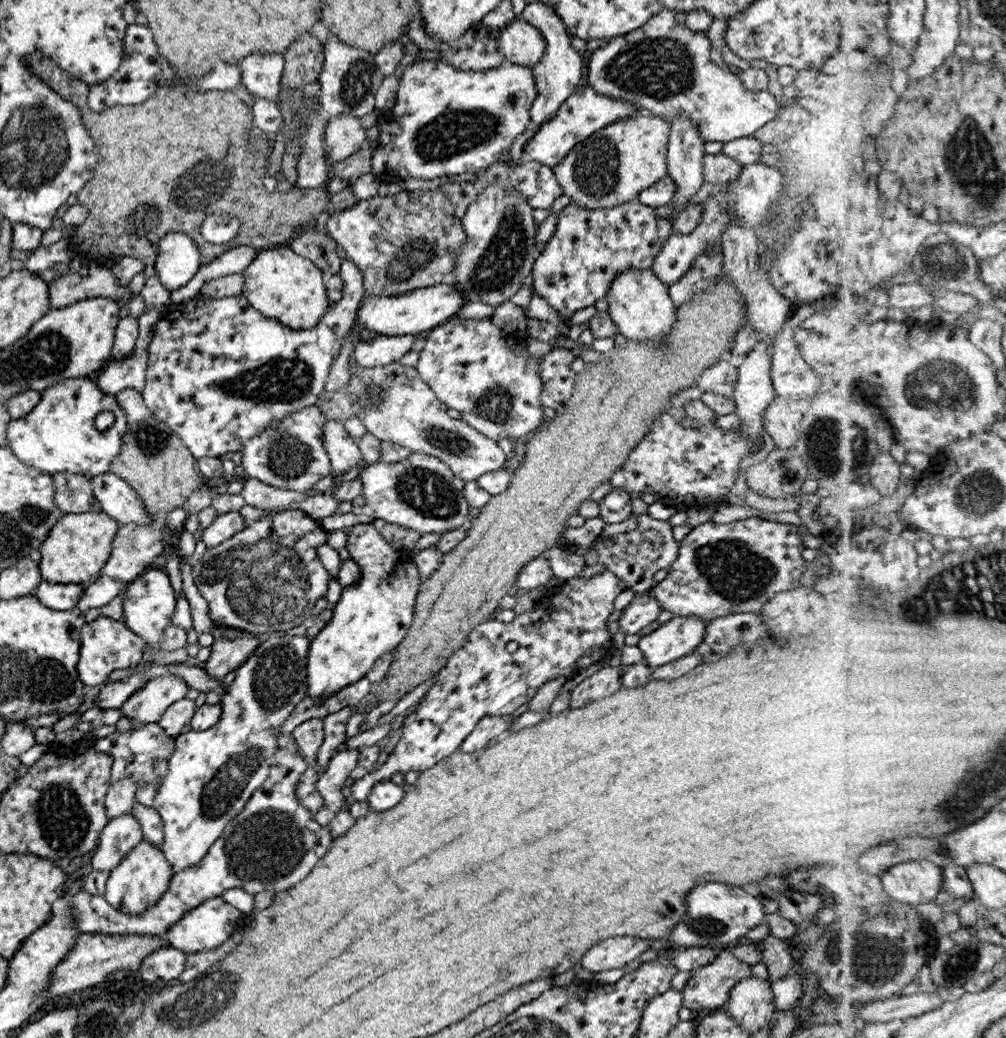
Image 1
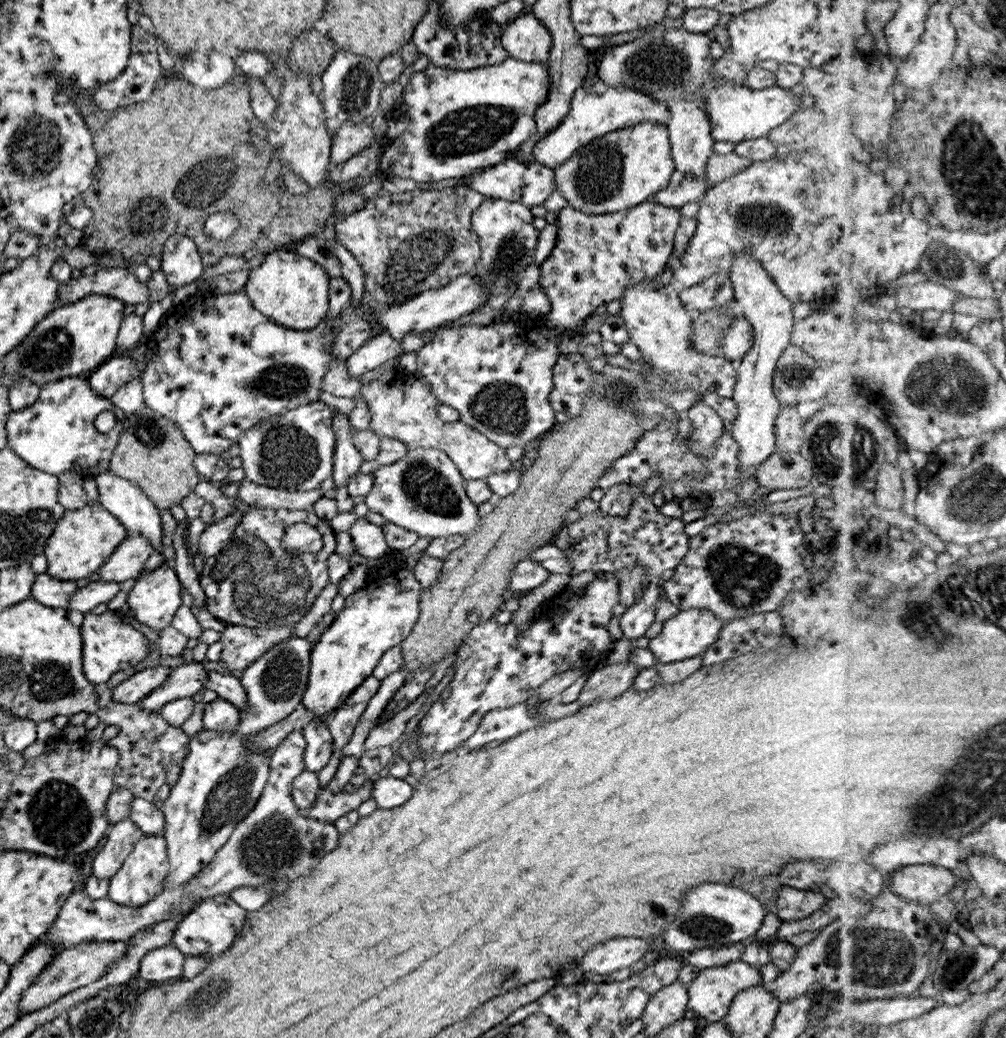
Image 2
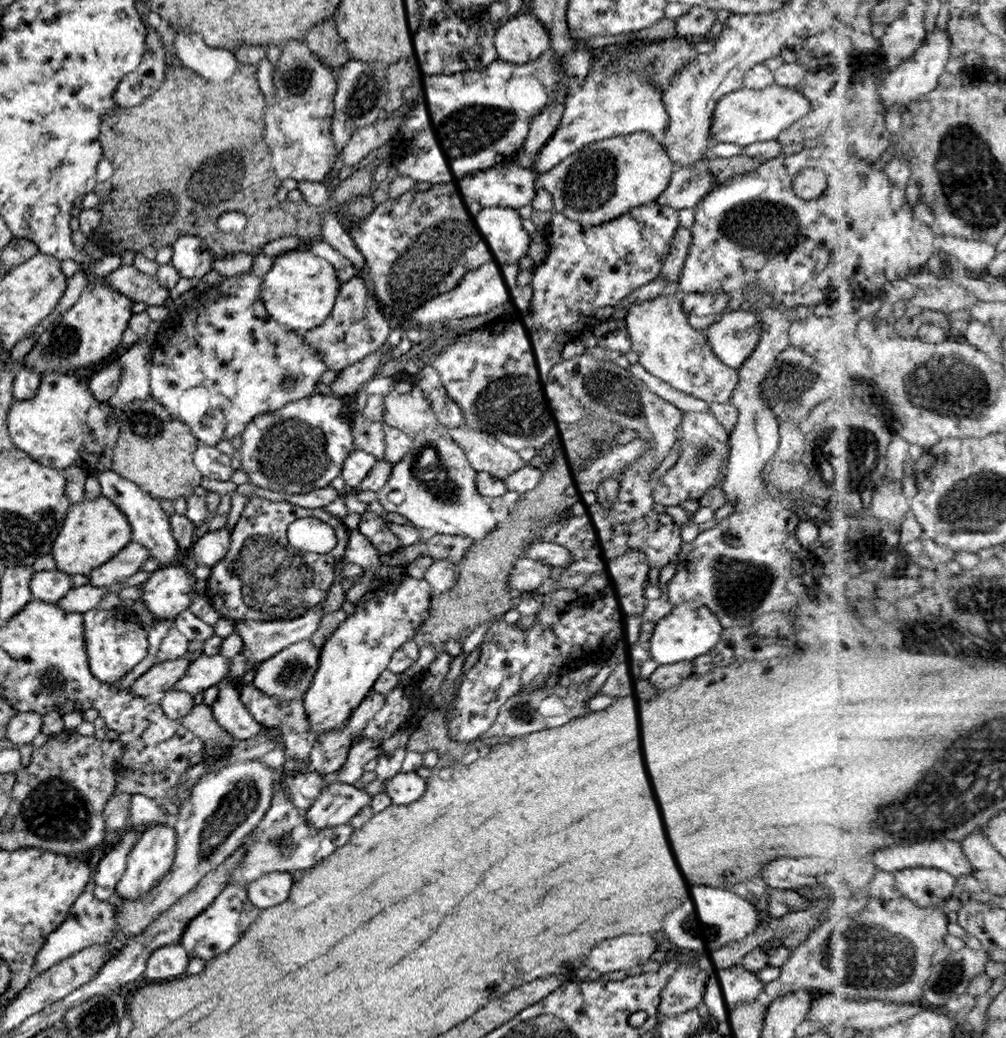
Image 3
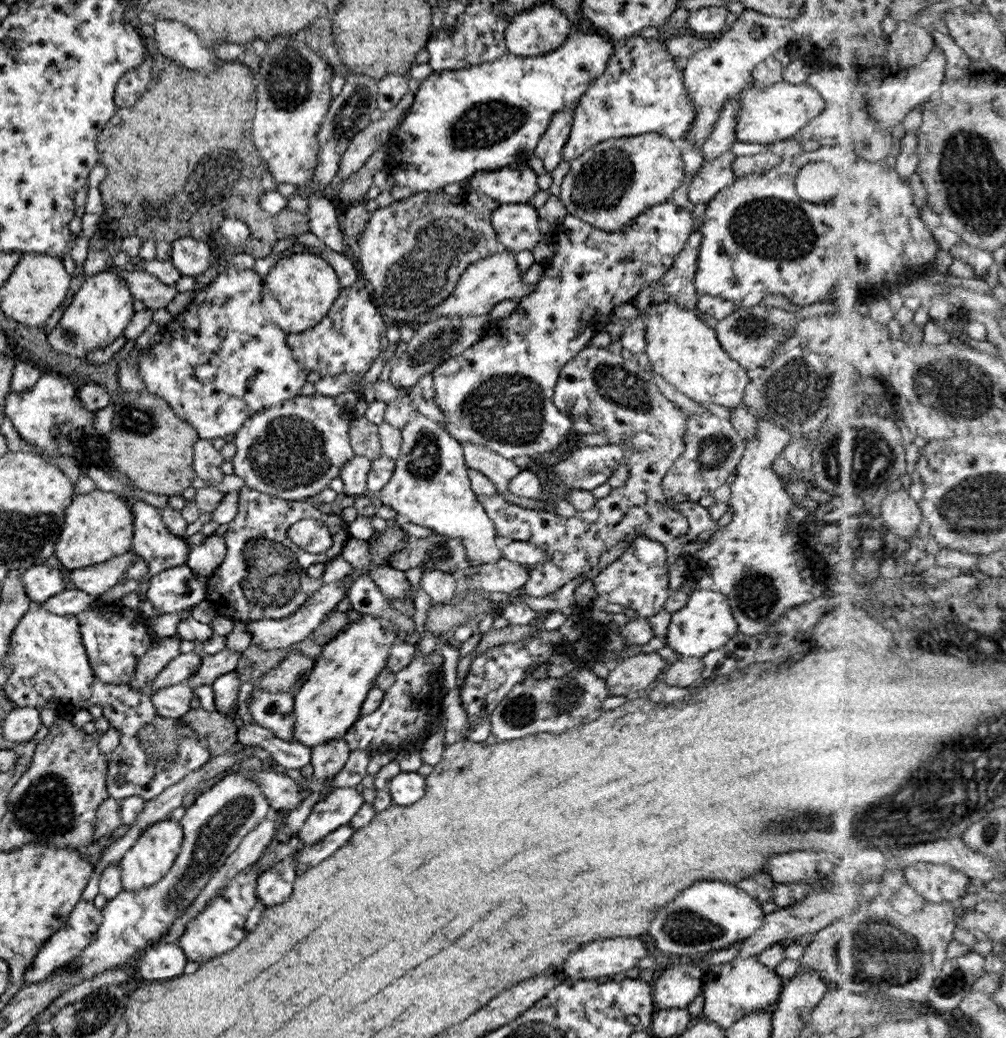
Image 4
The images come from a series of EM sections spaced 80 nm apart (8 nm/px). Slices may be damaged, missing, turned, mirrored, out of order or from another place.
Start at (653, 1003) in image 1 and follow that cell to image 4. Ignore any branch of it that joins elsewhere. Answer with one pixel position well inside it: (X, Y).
(679, 985)

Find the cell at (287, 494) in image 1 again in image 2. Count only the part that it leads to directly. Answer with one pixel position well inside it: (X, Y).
(256, 496)

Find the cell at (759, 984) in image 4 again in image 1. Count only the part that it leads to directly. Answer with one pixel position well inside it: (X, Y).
(708, 989)

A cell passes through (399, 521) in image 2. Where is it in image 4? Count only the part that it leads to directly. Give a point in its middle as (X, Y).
(430, 488)

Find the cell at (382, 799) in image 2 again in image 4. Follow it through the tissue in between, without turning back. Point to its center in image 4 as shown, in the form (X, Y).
(405, 787)

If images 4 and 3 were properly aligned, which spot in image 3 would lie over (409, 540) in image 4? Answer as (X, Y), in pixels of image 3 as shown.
(417, 538)

